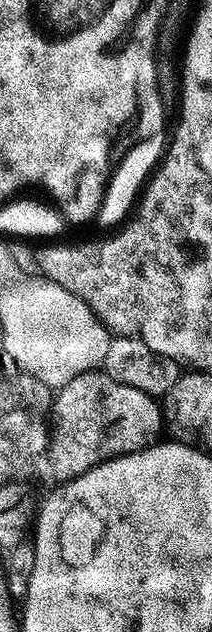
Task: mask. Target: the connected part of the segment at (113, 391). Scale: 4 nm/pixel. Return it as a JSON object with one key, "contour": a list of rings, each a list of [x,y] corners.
{"contour":[[[97,369],[74,377],[64,388],[58,391],[54,399],[54,415],[60,424],[55,425],[51,432],[51,443],[48,446],[46,462],[52,466],[54,474],[60,481],[77,479],[94,469],[107,459],[115,459],[118,455],[129,455],[132,451],[142,451],[151,446],[158,438],[162,429],[162,411],[153,396],[142,393],[130,385],[121,383],[119,378],[103,375],[104,371]]]}

